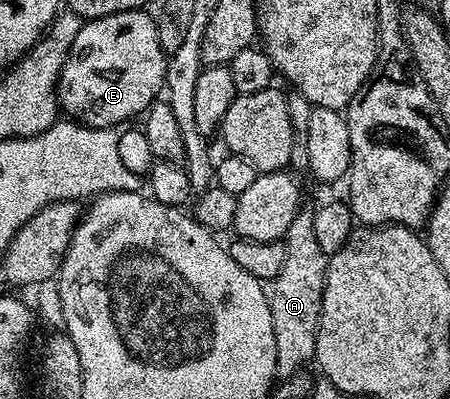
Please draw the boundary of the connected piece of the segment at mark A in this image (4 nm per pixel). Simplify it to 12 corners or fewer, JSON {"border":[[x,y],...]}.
{"border":[[301,208],[269,292],[277,376],[311,362],[329,258]]}

